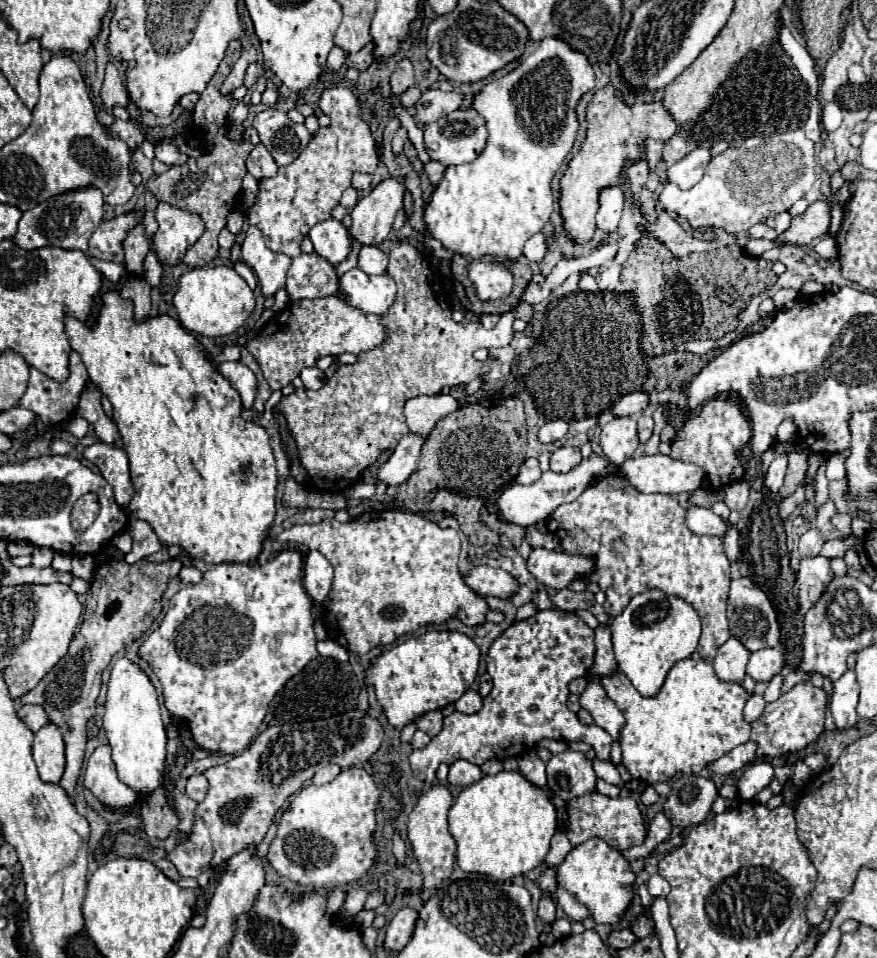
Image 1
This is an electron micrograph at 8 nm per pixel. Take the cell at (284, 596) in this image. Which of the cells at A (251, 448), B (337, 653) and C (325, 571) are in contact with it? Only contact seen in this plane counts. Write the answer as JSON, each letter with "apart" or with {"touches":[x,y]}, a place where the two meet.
{"A":{"touches":[237,563]},"B":{"touches":[316,648]},"C":{"touches":[303,583]}}

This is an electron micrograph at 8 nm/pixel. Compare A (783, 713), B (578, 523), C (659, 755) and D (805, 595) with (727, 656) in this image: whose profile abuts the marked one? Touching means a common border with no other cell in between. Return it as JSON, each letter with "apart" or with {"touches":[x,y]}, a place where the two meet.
{"A":"apart","B":{"touches":[719,646]},"C":{"touches":[719,677]},"D":"apart"}

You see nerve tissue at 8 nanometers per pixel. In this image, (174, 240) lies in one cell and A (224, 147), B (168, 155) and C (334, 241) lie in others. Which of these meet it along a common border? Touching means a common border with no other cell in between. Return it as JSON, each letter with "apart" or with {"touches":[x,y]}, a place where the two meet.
{"A":{"touches":[191,212]},"B":"apart","C":"apart"}

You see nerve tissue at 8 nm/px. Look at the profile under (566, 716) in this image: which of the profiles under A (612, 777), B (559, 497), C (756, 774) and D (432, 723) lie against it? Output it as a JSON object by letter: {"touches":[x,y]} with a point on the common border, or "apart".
{"A":{"touches":[602,759]},"B":"apart","C":"apart","D":{"touches":[441,728]}}

